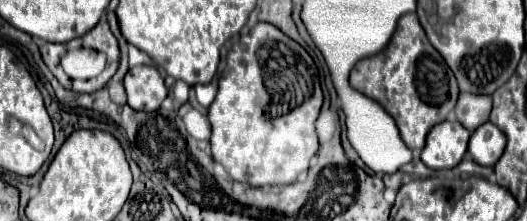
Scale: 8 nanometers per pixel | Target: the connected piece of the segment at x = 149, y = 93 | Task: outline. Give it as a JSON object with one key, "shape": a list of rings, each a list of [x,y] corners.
{"shape":[[[131,67],[123,83],[127,93],[127,105],[135,111],[157,111],[167,97],[167,87],[155,67]]]}

